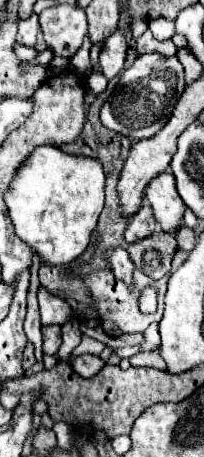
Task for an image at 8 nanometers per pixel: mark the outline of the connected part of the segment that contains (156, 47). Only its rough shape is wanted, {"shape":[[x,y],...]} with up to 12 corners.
{"shape":[[149,29],[137,39],[137,53],[175,55],[177,47],[161,43]]}

